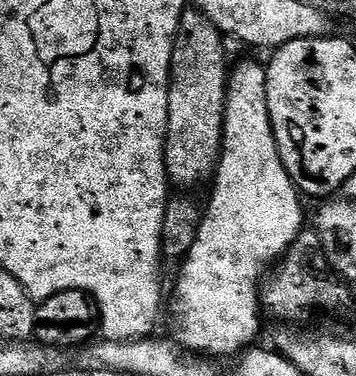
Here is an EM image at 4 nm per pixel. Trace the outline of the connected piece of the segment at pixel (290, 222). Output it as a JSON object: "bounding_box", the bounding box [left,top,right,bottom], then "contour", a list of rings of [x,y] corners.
{"bounding_box":[170,60,305,358],"contour":[[[248,60],[245,64],[238,65],[237,68],[235,65],[228,81],[228,106],[224,109],[224,142],[220,150],[220,162],[217,164],[214,173],[216,189],[212,192],[212,201],[209,202],[208,208],[206,204],[206,207],[203,209],[200,229],[196,231],[196,237],[194,238],[194,246],[190,246],[188,257],[179,265],[180,277],[176,280],[176,297],[172,300],[172,333],[170,333],[170,336],[183,351],[189,354],[203,354],[208,358],[232,355],[232,357],[235,357],[237,354],[243,353],[255,341],[252,339],[260,332],[262,281],[265,279],[269,269],[284,256],[285,252],[288,251],[305,227],[304,212],[300,209],[300,200],[302,201],[301,193],[288,176],[288,171],[278,154],[278,146],[272,133],[272,123],[270,122],[268,103],[266,102],[267,77],[268,70],[263,63],[255,64],[254,61]]]}

